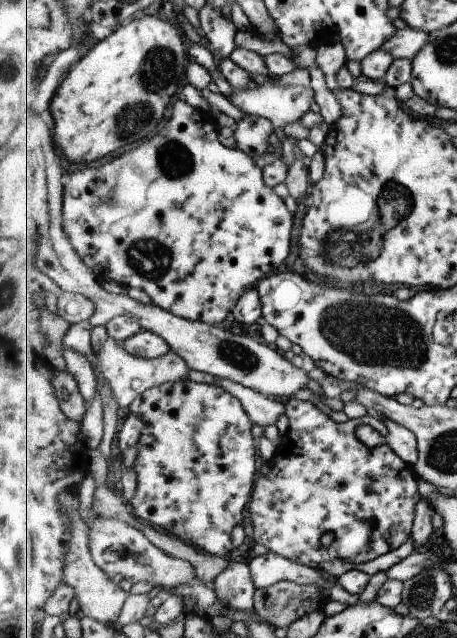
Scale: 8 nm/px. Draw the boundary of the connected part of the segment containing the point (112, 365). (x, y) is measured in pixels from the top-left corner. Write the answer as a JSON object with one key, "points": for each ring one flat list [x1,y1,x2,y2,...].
{"points":[[110,336,102,343,98,357,104,381,109,384,117,404,128,409,132,402,147,390,187,379,191,369,186,361,172,350,157,359,140,358,130,354,122,344,118,344,118,341]]}

